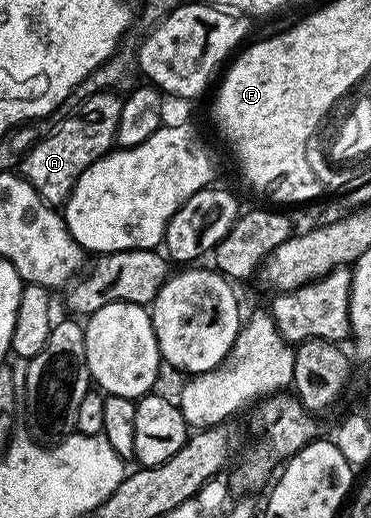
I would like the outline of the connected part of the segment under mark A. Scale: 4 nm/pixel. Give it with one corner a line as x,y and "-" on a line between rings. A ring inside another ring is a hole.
101,91
92,95
76,111
66,114
66,119
46,139
39,140
30,149
29,155
22,157
19,168
21,178
28,179
46,203
64,204
79,176
96,159
109,154
115,143
122,100
122,96
115,91

